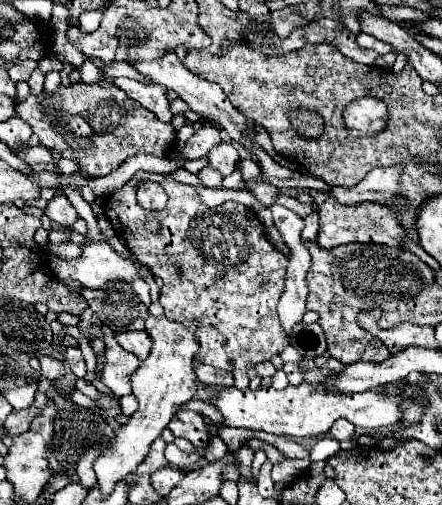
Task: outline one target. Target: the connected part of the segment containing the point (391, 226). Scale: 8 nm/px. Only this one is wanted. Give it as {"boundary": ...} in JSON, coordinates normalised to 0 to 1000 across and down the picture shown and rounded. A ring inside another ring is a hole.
{"boundary":[[[704,378],[704,390],[722,410],[722,465],[713,481],[731,493],[753,493],[781,481],[862,481],[880,489],[912,489],[907,477],[921,473],[912,465],[912,450],[903,446],[894,422],[867,406],[817,402],[817,406],[781,410],[731,378]]]}

